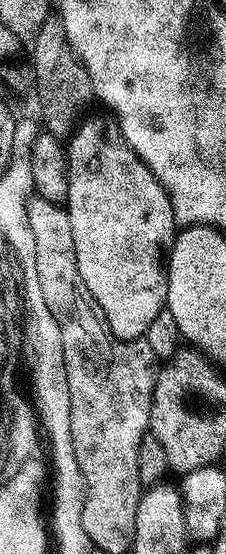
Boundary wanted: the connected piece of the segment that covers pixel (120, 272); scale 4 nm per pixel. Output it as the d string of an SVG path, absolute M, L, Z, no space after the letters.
M81 120L76 127L76 132L66 141L66 152L68 154L68 199L66 208L68 218L70 219L70 231L74 231L74 255L78 259L78 275L82 275L82 283L86 283L86 291L90 291L93 301L96 302L96 308L100 310L101 317L119 341L138 341L141 340L150 327L150 322L155 319L159 313L165 312L168 304L168 271L166 268L166 251L171 249L172 241L178 232L178 226L174 219L174 211L170 207L170 199L166 191L156 176L142 163L133 149L128 148L123 140L115 136L107 137L104 134L104 125L100 121Z

